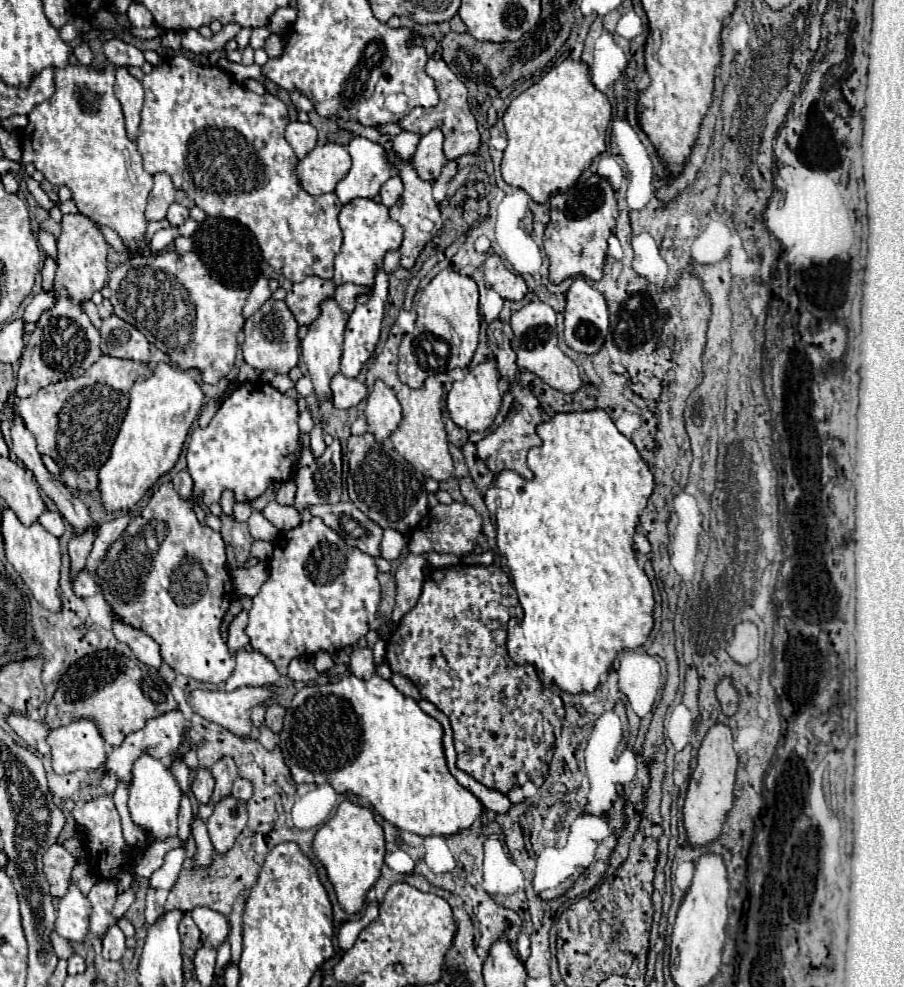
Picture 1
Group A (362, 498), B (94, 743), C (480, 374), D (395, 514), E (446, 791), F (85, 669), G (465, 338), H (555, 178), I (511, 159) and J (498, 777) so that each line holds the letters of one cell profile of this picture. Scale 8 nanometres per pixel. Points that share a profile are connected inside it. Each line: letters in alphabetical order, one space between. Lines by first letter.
A D
B
C
E
F
G
H I
J

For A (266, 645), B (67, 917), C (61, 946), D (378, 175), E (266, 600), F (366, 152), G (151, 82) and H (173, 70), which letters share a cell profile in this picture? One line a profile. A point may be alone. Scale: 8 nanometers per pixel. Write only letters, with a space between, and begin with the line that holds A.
A E
B
C
D F
G H

